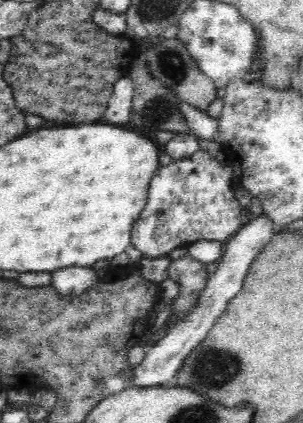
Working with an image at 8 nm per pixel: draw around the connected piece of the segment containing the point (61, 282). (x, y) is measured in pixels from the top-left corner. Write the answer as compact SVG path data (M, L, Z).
M91 267L64 268L53 273L50 285L60 295L81 295L99 282L98 274Z

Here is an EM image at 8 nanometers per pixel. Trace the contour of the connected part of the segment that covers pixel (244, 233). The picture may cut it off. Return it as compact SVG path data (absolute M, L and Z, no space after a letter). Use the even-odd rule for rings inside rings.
M263 212L243 225L225 242L225 250L221 260L216 264L216 271L204 288L204 292L200 294L200 305L182 321L176 322L176 325L165 328L165 332L156 339L156 342L146 349L141 363L135 366L136 377L133 381L138 383L137 387L164 386L164 382L172 380L176 374L179 374L178 370L182 368L183 361L208 334L213 322L222 314L222 308L226 306L226 302L242 288L250 263L254 262L254 258L273 240L274 227L275 224L270 218L266 218Z

